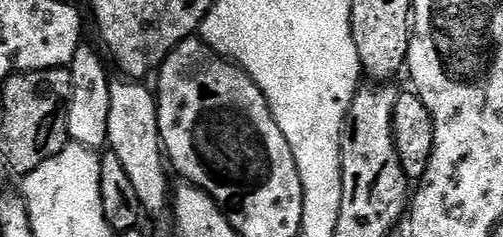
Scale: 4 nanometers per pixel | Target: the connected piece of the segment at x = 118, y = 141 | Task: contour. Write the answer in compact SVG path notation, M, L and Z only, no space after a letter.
M118 78L113 81L110 85L110 109L108 110L108 138L106 139L106 143L108 145L109 151L114 155L116 158L120 158L120 164L124 166L124 171L128 174L128 178L132 181L132 187L136 190L136 198L140 198L140 202L142 203L143 209L147 213L150 212L162 212L165 210L167 211L168 208L168 201L171 199L172 196L172 184L169 184L166 181L166 168L168 172L168 164L167 161L164 159L164 149L162 146L162 139L160 138L160 134L158 133L158 102L153 91L150 92L146 89L147 85L142 82L135 82L129 78Z

